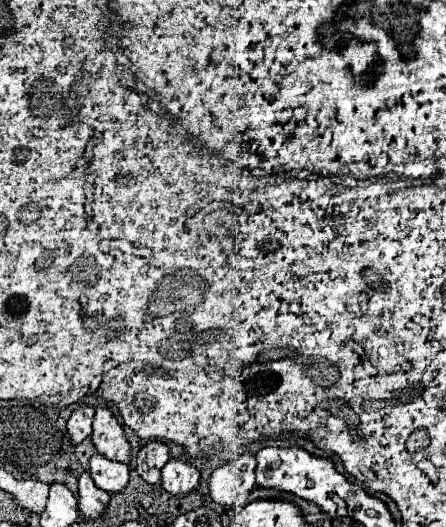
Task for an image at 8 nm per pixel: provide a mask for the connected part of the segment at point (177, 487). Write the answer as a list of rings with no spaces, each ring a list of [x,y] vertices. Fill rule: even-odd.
[[[169,459],[161,471],[161,487],[175,497],[189,495],[199,487],[199,471],[183,459]]]

